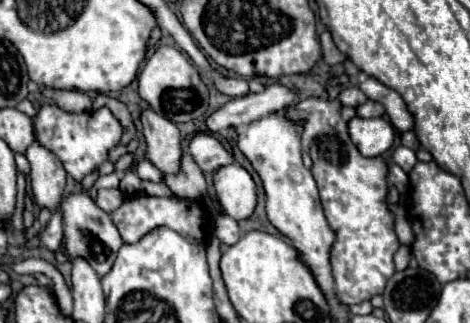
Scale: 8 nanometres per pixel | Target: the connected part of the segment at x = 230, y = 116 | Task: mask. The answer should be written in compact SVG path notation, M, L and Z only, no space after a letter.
M270 84L260 94L246 94L242 98L234 98L222 108L218 108L212 116L208 116L206 126L210 132L226 130L228 126L250 124L270 112L278 112L292 102L298 100L298 90L288 88L284 84Z

